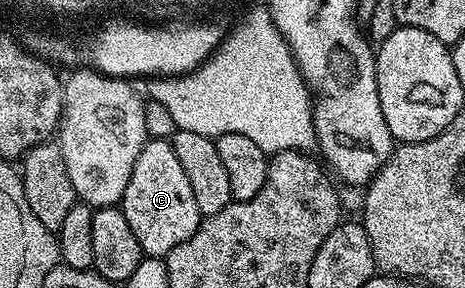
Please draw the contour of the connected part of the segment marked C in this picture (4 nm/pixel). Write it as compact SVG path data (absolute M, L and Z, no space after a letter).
M146 139L119 207L142 253L149 258L164 258L179 242L187 242L203 219L199 206L195 206L191 182L187 182L187 174L168 139Z

